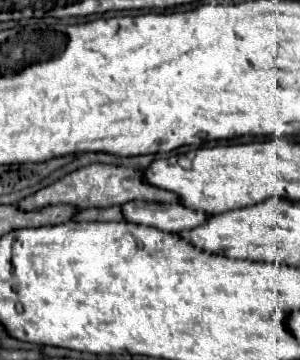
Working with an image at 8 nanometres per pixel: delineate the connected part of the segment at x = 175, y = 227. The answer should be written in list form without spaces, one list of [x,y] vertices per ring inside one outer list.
[[[131,201],[121,205],[127,223],[155,227],[163,233],[179,233],[201,225],[207,215],[201,211],[191,211],[179,203],[145,203]]]

